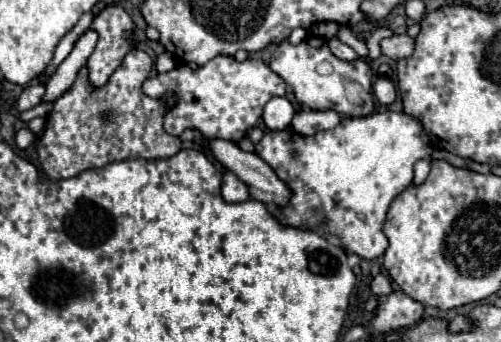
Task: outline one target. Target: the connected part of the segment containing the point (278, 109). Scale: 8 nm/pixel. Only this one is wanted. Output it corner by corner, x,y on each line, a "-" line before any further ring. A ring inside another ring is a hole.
274,97
264,107
264,123
272,131
282,131
290,127
290,119
294,117
294,107
286,97

